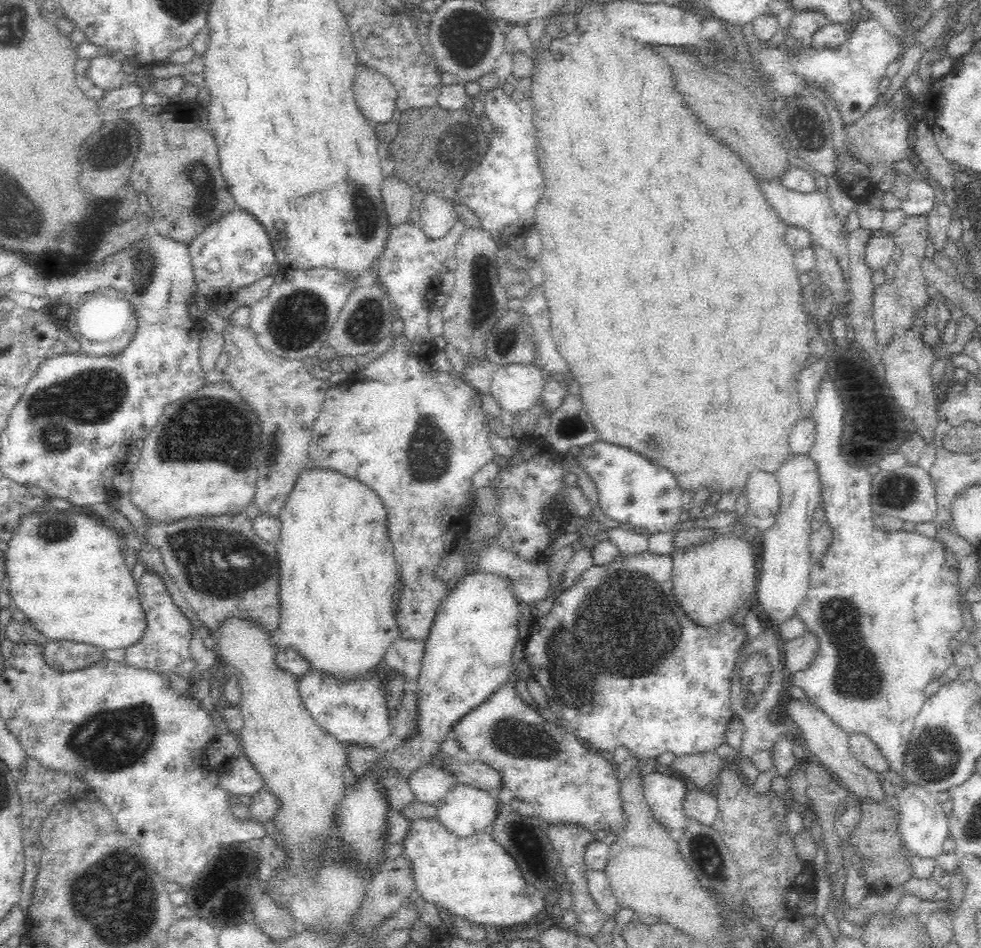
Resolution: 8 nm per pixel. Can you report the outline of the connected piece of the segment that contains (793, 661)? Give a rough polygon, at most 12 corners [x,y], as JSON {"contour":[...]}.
{"contour":[[815,632],[785,641],[788,675],[806,667],[819,647]]}

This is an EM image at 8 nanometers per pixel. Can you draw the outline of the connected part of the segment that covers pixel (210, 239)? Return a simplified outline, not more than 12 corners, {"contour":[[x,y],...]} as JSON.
{"contour":[[242,206],[190,238],[200,294],[218,302],[271,274],[269,231]]}

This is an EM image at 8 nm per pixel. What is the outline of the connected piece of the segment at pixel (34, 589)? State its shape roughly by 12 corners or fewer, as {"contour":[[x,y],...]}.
{"contour":[[35,510],[8,544],[46,639],[131,647],[149,622],[124,535]]}

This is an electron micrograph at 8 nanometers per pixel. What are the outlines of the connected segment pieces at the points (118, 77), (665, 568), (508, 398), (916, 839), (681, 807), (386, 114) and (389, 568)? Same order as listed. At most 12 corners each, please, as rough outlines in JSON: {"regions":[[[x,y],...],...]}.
{"regions":[[[122,57],[89,59],[86,76],[104,90],[121,87]],[[671,555],[583,570],[524,639],[549,715],[638,758],[727,742],[733,616]],[[534,362],[500,365],[489,391],[516,414],[536,404],[544,375]],[[905,784],[897,793],[909,851],[941,856],[949,823],[936,795]],[[654,770],[643,795],[654,817],[672,832],[685,826],[686,782]],[[360,65],[352,90],[373,125],[392,121],[397,87]],[[312,459],[279,514],[273,632],[358,674],[401,636],[385,499]]]}

